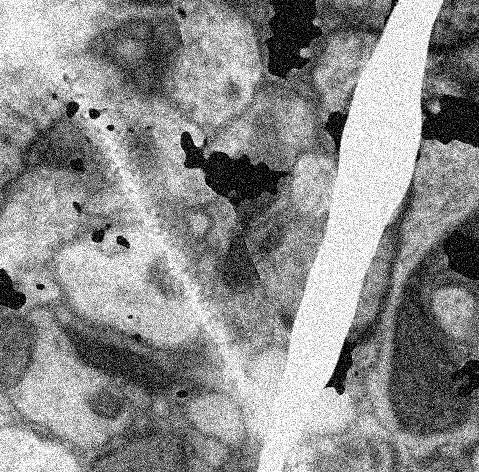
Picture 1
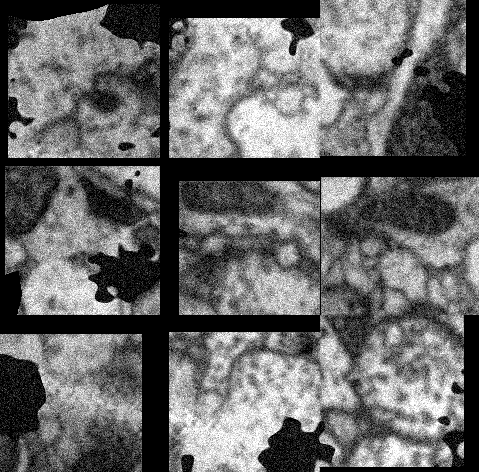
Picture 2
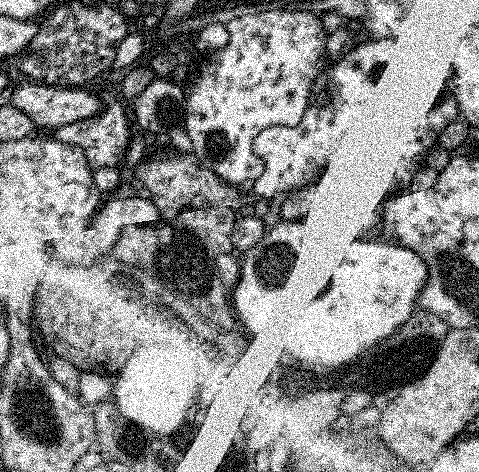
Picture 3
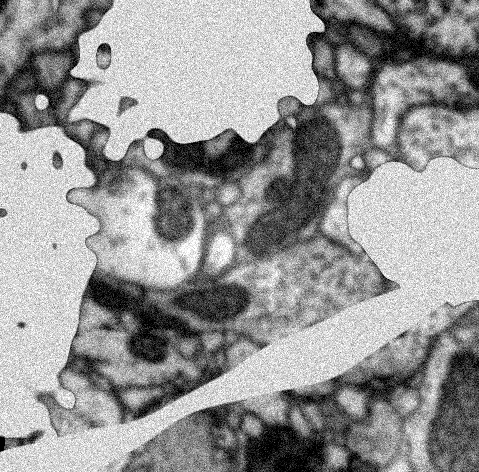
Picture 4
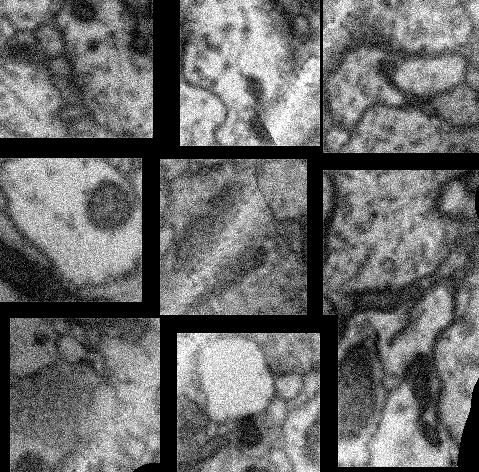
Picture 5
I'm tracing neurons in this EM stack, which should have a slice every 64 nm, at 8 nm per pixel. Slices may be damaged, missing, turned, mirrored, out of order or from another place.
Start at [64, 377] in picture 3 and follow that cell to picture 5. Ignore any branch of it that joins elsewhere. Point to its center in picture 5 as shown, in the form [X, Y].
[313, 380]

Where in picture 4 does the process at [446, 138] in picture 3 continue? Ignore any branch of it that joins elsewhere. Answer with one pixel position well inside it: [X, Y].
[51, 69]

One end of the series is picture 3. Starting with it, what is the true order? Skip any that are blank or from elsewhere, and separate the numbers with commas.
3, 5, 1, 2, 4

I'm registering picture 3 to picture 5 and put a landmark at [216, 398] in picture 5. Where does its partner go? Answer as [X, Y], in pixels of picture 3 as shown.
[172, 416]

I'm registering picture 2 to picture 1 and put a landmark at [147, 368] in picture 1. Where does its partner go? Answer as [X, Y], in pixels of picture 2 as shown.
[345, 217]

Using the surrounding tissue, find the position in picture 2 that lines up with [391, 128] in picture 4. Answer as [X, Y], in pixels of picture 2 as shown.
[222, 373]

